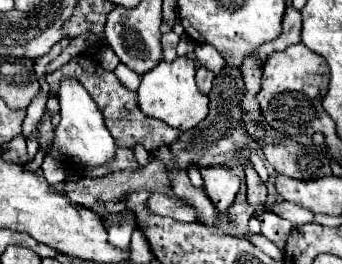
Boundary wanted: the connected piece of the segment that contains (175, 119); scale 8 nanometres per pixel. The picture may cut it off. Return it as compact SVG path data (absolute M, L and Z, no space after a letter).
M179 56L173 62L159 62L153 70L141 76L141 86L137 88L137 106L145 116L157 118L181 132L195 128L209 110L207 96L197 92L195 86L195 60Z

